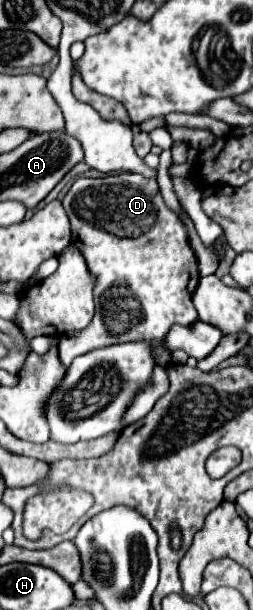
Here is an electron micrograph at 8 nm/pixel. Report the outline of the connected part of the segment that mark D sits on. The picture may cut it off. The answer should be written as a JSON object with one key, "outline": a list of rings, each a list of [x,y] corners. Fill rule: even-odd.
{"outline":[[[117,173],[101,179],[77,179],[63,199],[63,207],[71,219],[73,245],[83,253],[89,273],[95,277],[93,297],[97,305],[95,315],[87,329],[73,331],[59,337],[61,365],[69,367],[71,361],[91,349],[125,343],[125,341],[163,341],[171,325],[191,325],[197,321],[197,309],[191,301],[199,285],[197,259],[189,247],[187,233],[179,217],[165,205],[157,181],[141,177],[139,173]]]}

